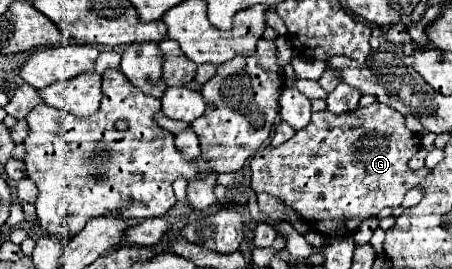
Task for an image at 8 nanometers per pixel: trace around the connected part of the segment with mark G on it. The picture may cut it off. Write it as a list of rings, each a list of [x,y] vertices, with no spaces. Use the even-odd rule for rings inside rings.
[[[375,102],[350,114],[334,116],[330,112],[314,112],[312,122],[298,130],[296,136],[282,146],[266,146],[250,162],[254,192],[268,192],[298,212],[310,230],[318,230],[330,238],[350,236],[362,220],[376,216],[386,206],[400,206],[404,194],[414,188],[430,170],[410,170],[408,160],[420,150],[420,136],[410,132],[405,117],[396,110]]]

